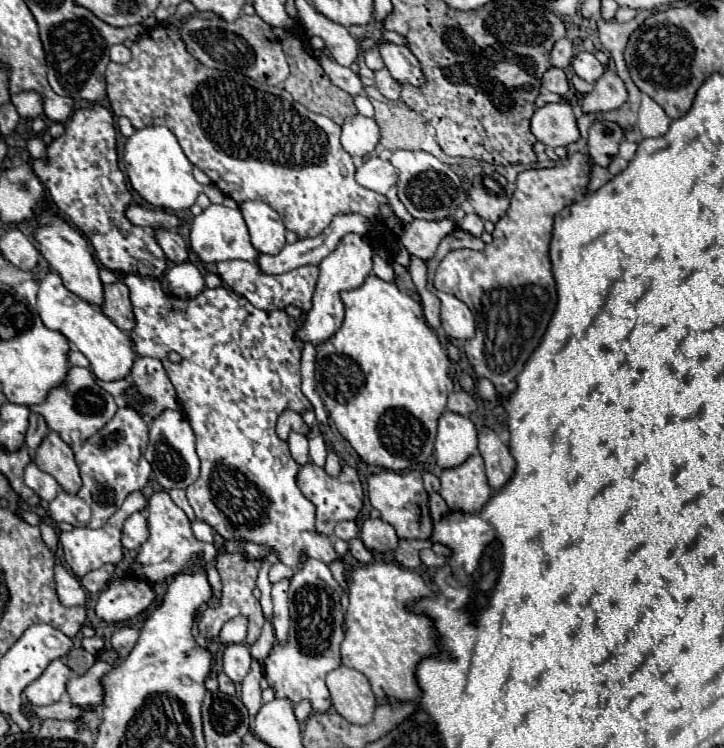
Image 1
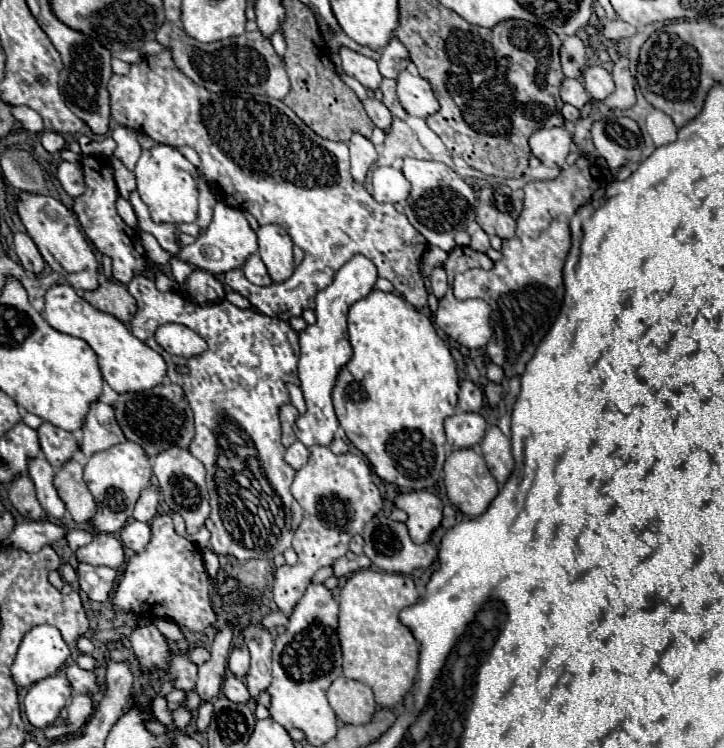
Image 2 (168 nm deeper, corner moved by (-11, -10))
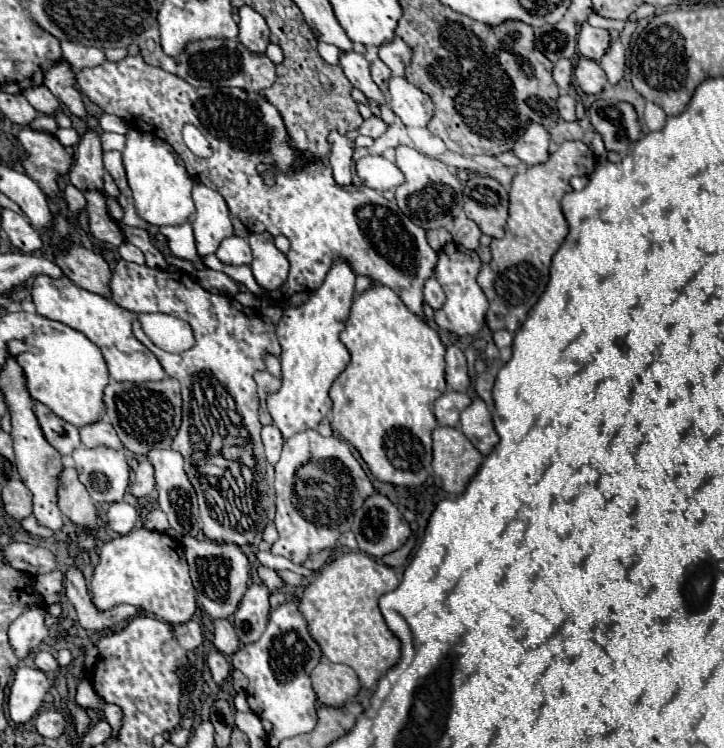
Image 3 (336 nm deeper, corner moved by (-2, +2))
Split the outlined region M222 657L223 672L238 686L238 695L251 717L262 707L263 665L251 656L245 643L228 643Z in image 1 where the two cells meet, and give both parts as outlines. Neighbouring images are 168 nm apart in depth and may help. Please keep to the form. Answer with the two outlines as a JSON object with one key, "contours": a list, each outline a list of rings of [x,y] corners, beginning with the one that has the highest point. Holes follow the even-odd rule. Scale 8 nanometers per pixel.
{"contours":[[[[228,643],[222,657],[223,672],[232,679],[234,685],[241,685],[241,679],[249,672],[252,656],[249,645],[245,643]]],[[[252,658],[249,663],[249,672],[245,678],[241,679],[241,685],[238,686],[238,695],[246,706],[251,717],[256,716],[260,707],[262,707],[261,678],[263,677],[263,665],[256,658]]]]}

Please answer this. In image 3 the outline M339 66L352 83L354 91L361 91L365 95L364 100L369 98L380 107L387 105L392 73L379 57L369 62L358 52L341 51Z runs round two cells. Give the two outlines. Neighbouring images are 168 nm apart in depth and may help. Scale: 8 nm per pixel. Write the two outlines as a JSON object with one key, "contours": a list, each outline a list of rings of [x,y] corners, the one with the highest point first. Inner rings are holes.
{"contours":[[[[341,51],[339,66],[342,67],[348,81],[352,83],[354,91],[361,91],[365,97],[376,102],[378,106],[388,103],[388,94],[382,92],[381,88],[372,80],[370,64],[363,54],[355,51]]],[[[376,58],[376,60],[372,60],[369,62],[370,64],[370,74],[372,75],[372,80],[381,88],[382,92],[388,94],[389,90],[389,80],[392,77],[392,73],[390,68],[380,60],[380,58]]]]}

